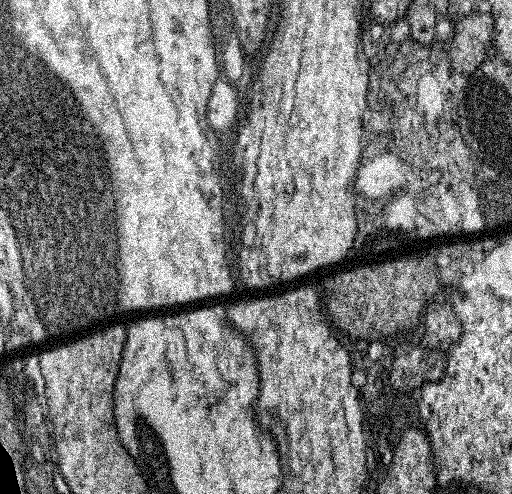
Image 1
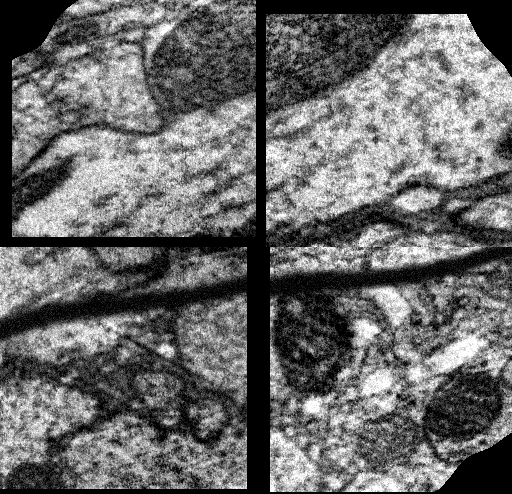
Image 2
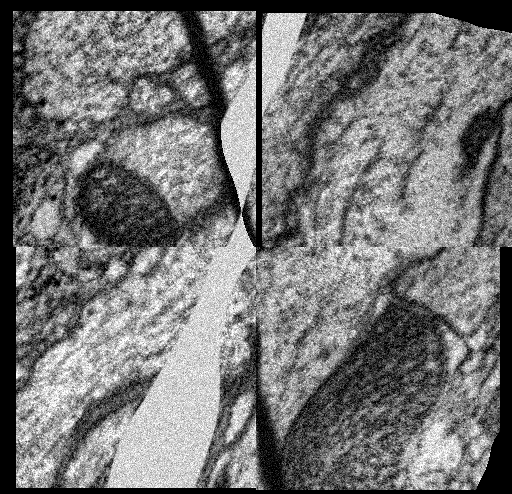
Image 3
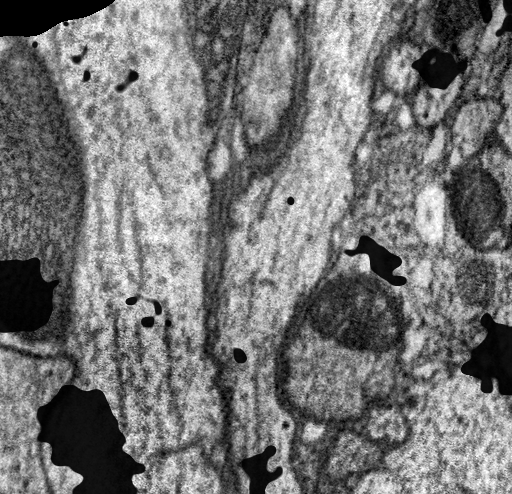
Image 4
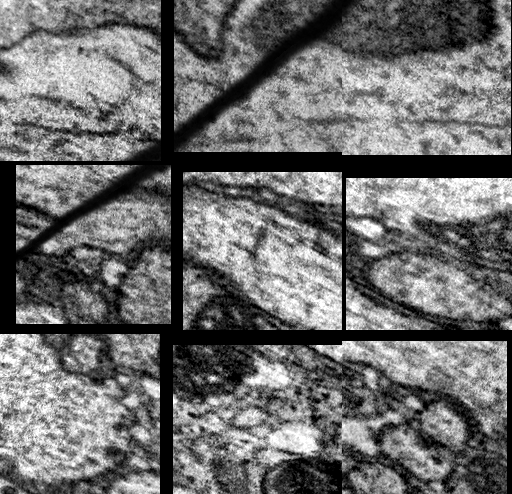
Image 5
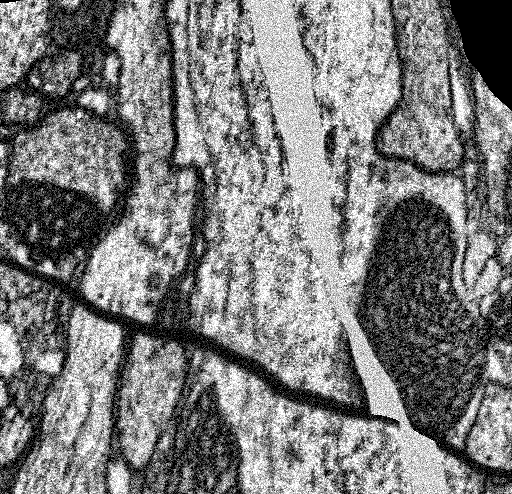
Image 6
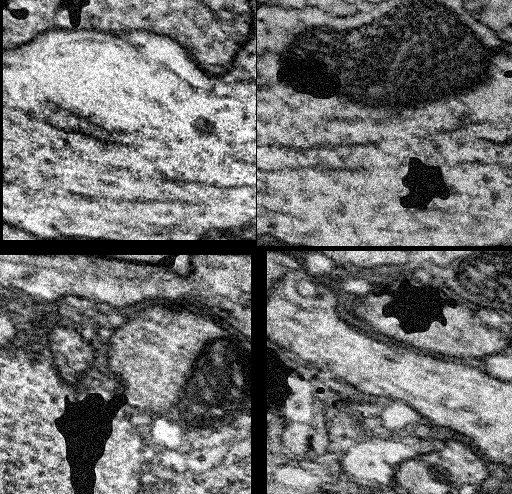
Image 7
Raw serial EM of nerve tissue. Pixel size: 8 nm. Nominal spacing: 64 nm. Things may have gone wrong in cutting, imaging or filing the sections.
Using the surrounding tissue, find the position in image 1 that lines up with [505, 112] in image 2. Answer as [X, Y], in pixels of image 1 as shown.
[161, 1]

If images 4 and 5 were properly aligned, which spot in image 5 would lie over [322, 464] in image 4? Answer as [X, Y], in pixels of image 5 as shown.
[78, 278]

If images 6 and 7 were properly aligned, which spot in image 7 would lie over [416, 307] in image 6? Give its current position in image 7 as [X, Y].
[369, 58]

